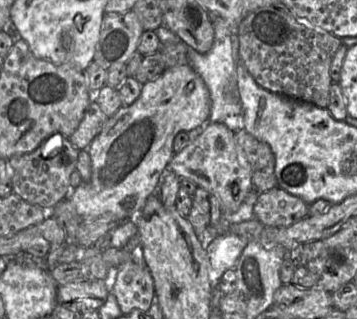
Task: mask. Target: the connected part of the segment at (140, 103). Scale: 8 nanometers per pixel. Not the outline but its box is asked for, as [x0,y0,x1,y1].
[69,65,210,220]

